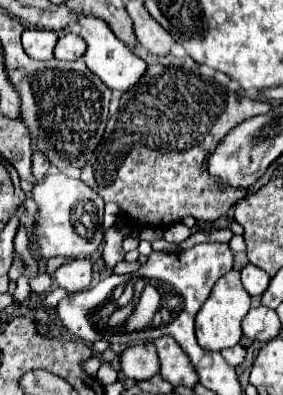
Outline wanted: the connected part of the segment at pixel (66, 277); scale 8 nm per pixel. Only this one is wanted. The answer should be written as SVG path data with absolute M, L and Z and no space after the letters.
M74 259L56 269L54 279L60 287L66 287L70 293L86 289L92 281L92 262L90 259Z

